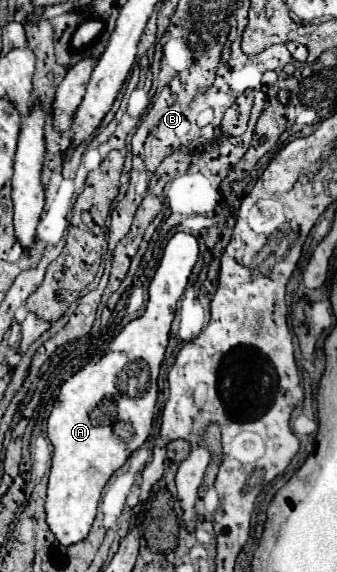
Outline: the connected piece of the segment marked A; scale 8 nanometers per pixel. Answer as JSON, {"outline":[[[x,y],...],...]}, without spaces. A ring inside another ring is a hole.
{"outline":[[[177,232],[167,242],[161,264],[149,284],[145,314],[131,320],[113,338],[101,360],[87,362],[61,386],[47,420],[47,434],[53,444],[53,466],[45,510],[47,524],[63,546],[87,536],[103,486],[151,432],[157,404],[157,376],[165,356],[169,328],[197,256],[197,238],[187,232]]]}

